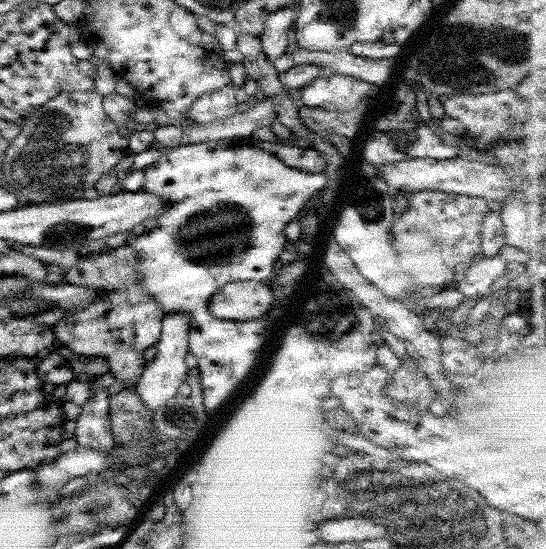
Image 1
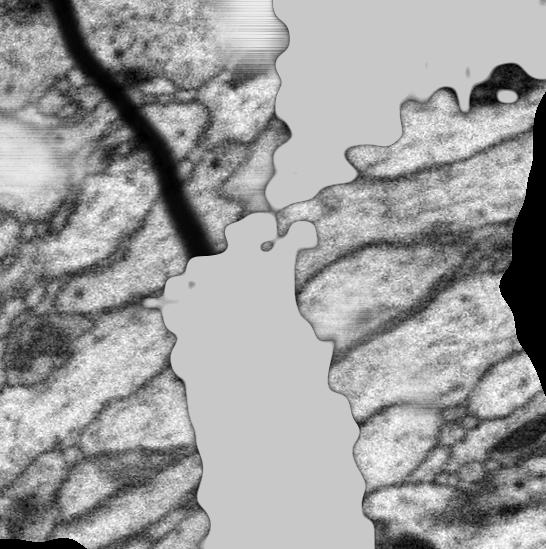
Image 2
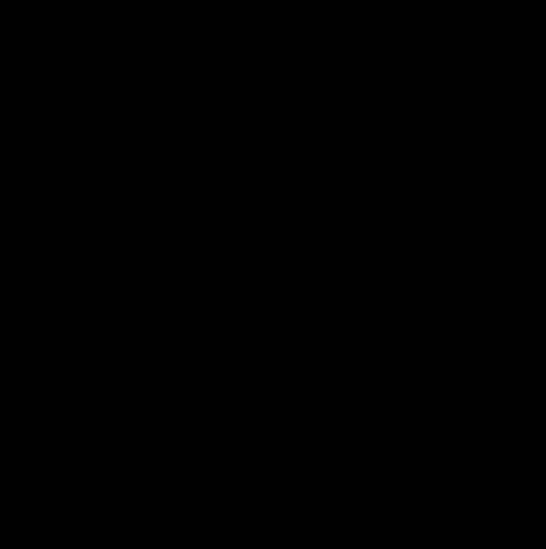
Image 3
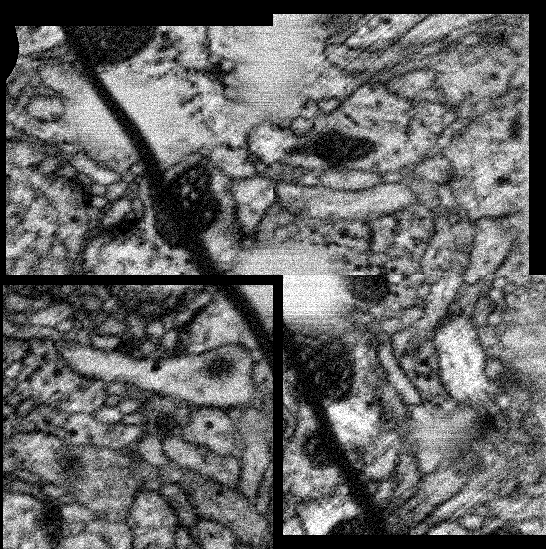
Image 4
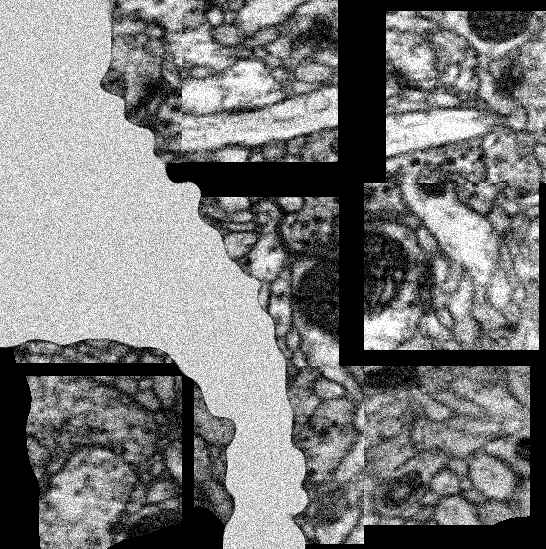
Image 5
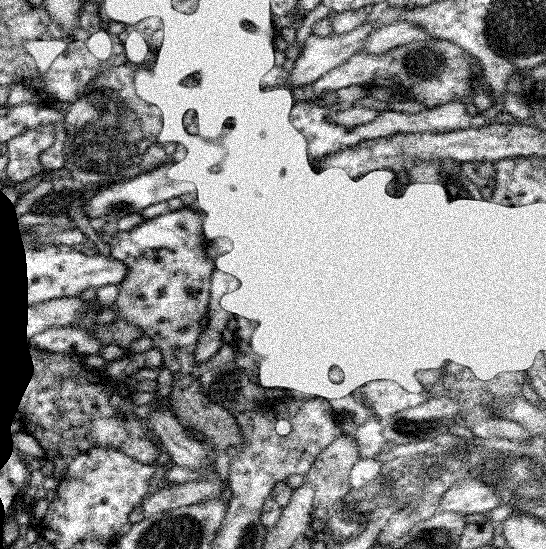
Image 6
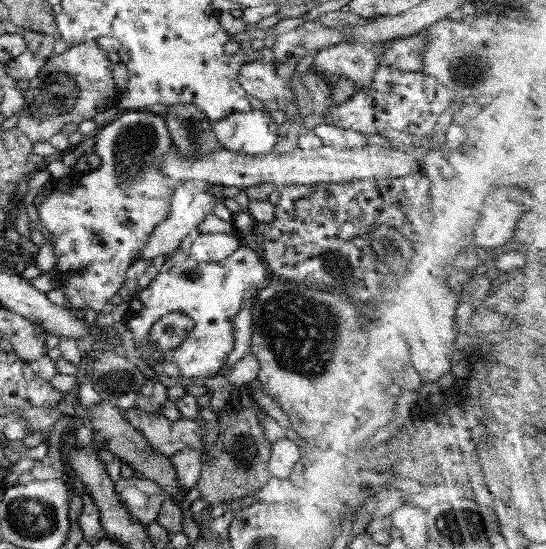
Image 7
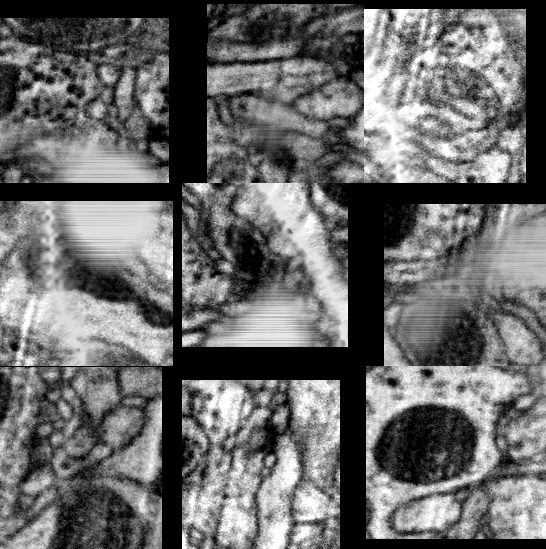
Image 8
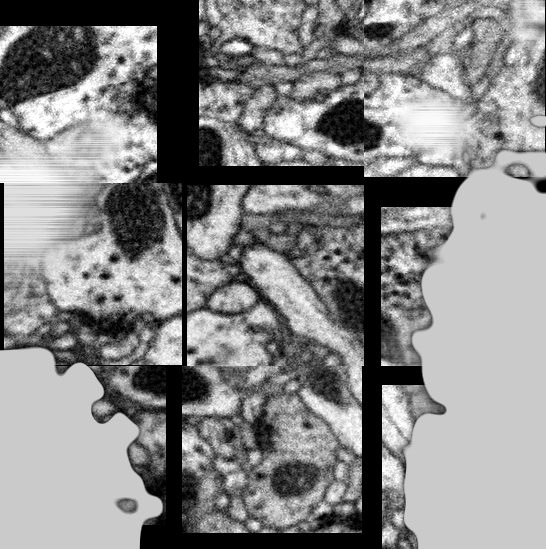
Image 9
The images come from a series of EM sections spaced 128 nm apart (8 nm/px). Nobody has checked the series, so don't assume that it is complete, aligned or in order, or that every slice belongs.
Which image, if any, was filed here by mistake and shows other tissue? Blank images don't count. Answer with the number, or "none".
2

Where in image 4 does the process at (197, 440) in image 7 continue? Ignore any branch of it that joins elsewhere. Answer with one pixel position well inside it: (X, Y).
(226, 470)

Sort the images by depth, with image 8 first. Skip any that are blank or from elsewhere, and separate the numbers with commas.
8, 1, 6, 5, 7, 4, 9

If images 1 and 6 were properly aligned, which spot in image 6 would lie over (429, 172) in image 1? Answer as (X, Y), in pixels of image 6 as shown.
(504, 142)

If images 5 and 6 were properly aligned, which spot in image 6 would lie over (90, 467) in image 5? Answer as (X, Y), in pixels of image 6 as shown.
(101, 468)

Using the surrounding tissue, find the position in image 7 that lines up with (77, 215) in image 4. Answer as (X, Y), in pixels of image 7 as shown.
(32, 159)

